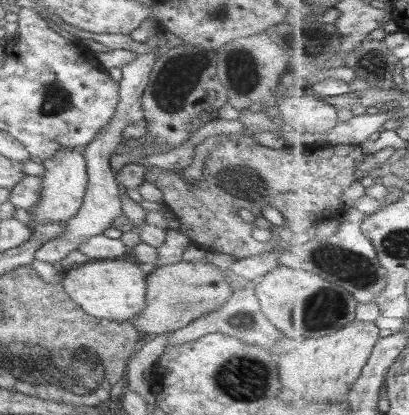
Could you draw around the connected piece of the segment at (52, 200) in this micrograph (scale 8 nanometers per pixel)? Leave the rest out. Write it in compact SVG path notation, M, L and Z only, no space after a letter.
M57 149L49 158L46 158L41 166L44 172L40 177L39 198L28 210L29 219L27 227L33 231L35 226L63 223L68 221L81 206L86 187L86 166L81 149Z

